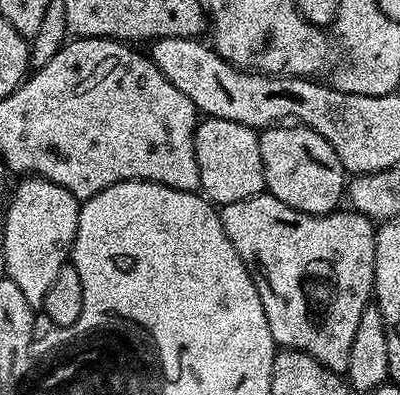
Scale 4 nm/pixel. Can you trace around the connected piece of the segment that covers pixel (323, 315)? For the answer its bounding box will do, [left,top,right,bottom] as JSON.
[219,192,376,375]

